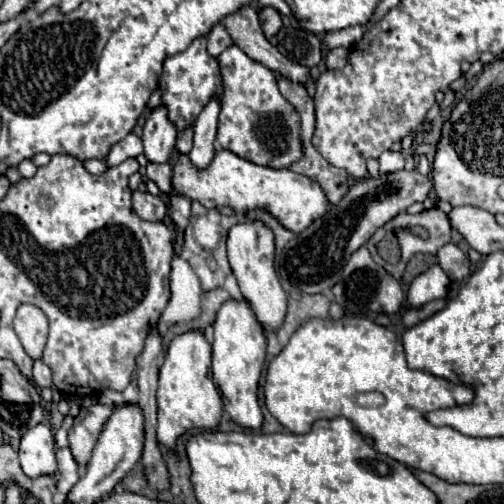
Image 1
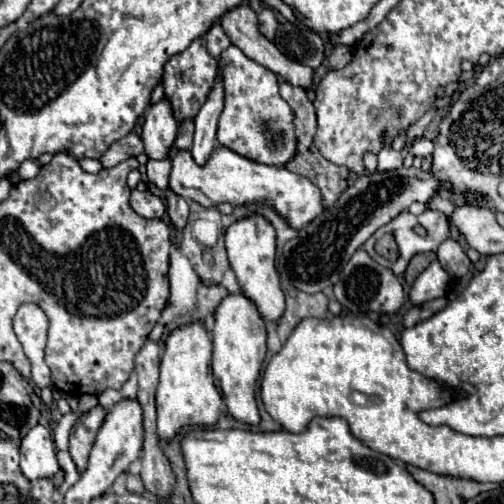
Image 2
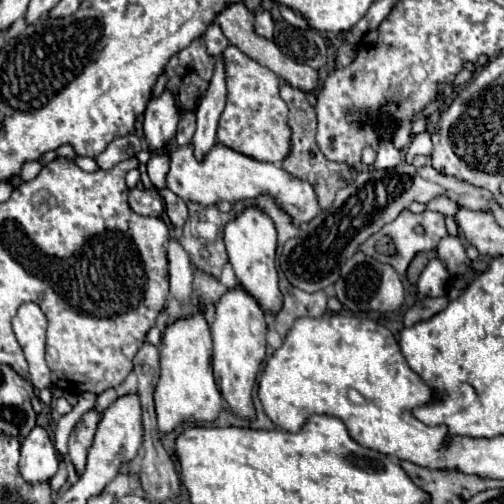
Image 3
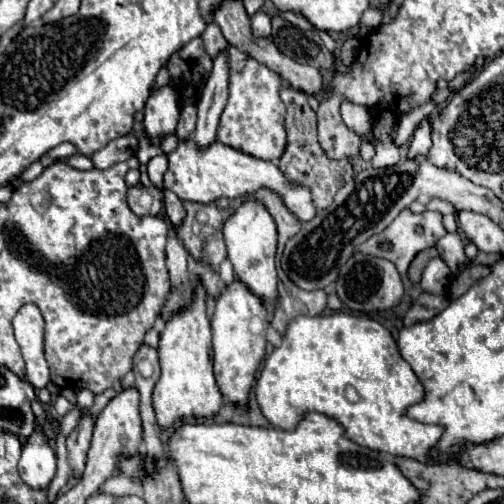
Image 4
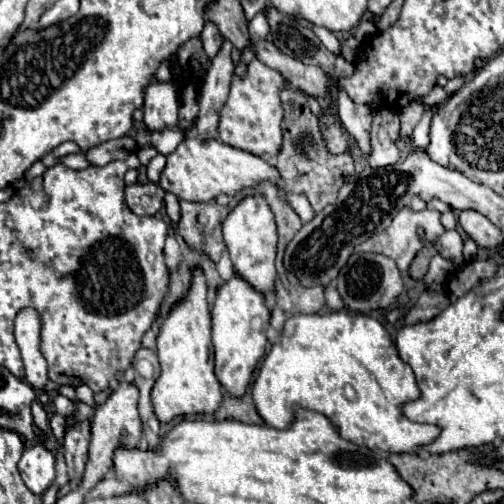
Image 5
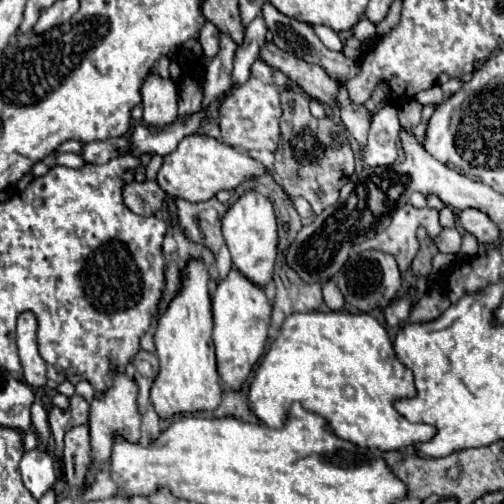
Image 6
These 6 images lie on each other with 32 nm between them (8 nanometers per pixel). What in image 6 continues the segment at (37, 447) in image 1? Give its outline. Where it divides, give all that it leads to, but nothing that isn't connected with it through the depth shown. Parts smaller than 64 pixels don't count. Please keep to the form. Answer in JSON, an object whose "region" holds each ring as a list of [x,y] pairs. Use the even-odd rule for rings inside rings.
{"region":[[[30,450],[22,456],[20,472],[24,486],[30,490],[30,494],[40,500],[56,482],[54,472],[54,458],[44,450]]]}

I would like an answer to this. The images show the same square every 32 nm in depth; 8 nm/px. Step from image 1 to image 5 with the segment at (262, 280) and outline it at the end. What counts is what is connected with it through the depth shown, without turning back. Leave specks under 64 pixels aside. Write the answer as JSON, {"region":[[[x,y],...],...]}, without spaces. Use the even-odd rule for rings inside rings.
{"region":[[[246,196],[242,198],[226,216],[222,222],[222,232],[224,232],[224,242],[230,252],[234,270],[248,280],[256,290],[268,292],[274,288],[274,278],[276,278],[276,220],[272,216],[272,210],[268,202],[262,196]]]}

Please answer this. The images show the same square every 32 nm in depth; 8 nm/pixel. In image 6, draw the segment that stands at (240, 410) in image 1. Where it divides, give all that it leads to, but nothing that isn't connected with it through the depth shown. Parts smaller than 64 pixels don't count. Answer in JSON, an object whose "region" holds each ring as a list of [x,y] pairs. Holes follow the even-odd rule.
{"region":[[[232,268],[226,278],[222,278],[212,296],[212,314],[214,314],[214,346],[218,360],[220,378],[234,390],[242,386],[248,378],[252,366],[264,352],[266,332],[270,326],[272,304],[266,296],[266,290],[250,282],[240,270]]]}

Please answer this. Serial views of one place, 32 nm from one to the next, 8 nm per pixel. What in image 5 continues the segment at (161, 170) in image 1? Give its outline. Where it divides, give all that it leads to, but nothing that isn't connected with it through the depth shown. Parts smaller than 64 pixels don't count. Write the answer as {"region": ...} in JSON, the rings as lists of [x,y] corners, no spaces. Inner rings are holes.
{"region":[[[156,156],[156,158],[152,158],[150,160],[150,164],[148,164],[148,180],[150,182],[158,182],[158,176],[160,176],[160,168],[164,168],[164,156]]]}

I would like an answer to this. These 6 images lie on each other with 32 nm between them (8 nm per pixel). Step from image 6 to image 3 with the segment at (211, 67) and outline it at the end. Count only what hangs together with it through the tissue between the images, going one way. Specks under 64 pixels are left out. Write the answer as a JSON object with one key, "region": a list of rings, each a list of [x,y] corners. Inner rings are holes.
{"region":[[[220,56],[214,66],[214,76],[196,108],[196,132],[192,138],[196,156],[204,156],[216,144],[216,128],[226,106],[226,66]]]}

